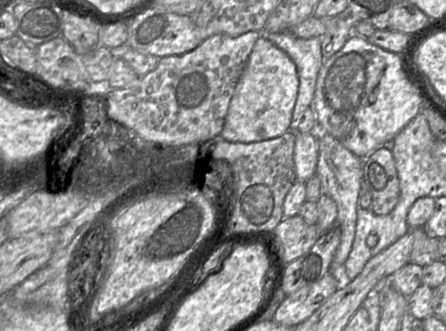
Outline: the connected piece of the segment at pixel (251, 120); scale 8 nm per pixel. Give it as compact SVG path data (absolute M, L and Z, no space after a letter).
M261 33L236 84L220 135L227 141L241 143L261 142L283 135L289 131L298 90L295 63Z

